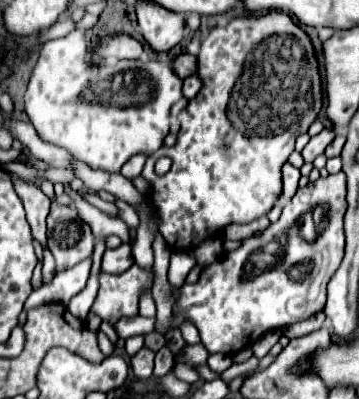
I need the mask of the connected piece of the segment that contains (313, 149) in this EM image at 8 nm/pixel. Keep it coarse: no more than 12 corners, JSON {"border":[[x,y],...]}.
{"border":[[323,130],[301,150],[305,162],[313,162],[323,154],[335,136],[333,130]]}

